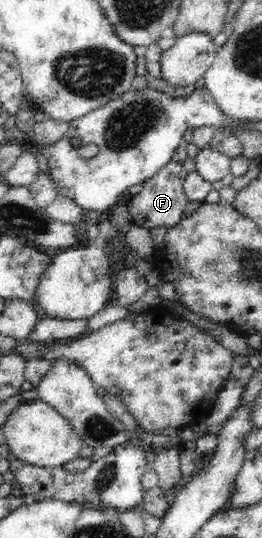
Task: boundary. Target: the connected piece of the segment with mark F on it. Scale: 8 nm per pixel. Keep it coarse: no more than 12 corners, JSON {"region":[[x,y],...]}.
{"region":[[175,158],[127,202],[133,225],[179,223],[188,175]]}

